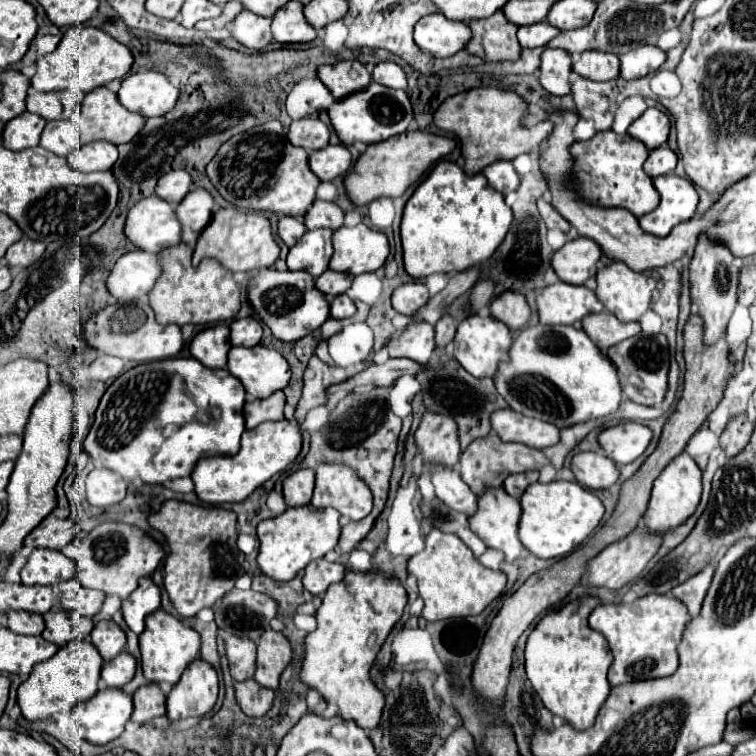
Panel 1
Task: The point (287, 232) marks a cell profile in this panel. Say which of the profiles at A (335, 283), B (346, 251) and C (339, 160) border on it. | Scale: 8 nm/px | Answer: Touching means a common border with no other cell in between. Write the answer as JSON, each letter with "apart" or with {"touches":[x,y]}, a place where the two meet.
{"A":"apart","B":"apart","C":"apart"}

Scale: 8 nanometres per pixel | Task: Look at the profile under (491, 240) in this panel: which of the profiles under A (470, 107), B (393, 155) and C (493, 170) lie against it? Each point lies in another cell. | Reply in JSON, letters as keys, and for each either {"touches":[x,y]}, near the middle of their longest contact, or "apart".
{"A":{"touches":[466,173]},"B":{"touches":[430,169]},"C":{"touches":[490,185]}}

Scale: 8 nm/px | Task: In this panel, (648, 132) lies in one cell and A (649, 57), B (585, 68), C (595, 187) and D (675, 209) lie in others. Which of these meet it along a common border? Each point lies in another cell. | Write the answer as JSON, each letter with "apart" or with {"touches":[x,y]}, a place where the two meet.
{"A":"apart","B":"apart","C":{"touches":[639,141]},"D":"apart"}

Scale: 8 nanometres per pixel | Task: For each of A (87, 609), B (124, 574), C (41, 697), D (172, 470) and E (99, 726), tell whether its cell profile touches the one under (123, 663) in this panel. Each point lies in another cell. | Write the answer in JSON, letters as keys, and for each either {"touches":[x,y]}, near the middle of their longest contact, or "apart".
{"A":"apart","B":"apart","C":{"touches":[100,671]},"D":"apart","E":{"touches":[112,687]}}

